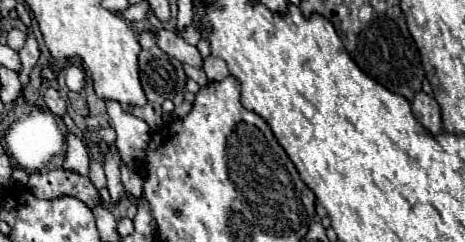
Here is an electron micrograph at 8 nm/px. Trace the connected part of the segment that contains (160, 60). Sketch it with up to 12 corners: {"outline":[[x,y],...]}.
{"outline":[[154,30],[138,34],[148,104],[124,106],[156,132],[162,102],[184,90],[182,62],[162,52]]}

